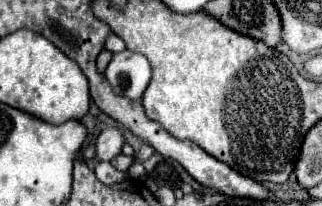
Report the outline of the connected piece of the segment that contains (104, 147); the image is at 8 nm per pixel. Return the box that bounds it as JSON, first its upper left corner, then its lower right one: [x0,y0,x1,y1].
[96,126,124,160]

